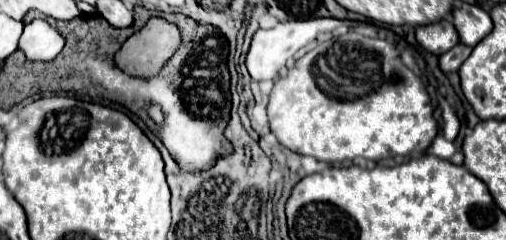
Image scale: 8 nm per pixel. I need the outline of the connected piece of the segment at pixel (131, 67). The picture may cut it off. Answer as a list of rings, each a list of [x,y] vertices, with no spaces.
[[[150,17],[130,43],[124,43],[124,53],[114,53],[118,69],[132,77],[154,77],[176,53],[180,45],[180,31],[164,17]]]

